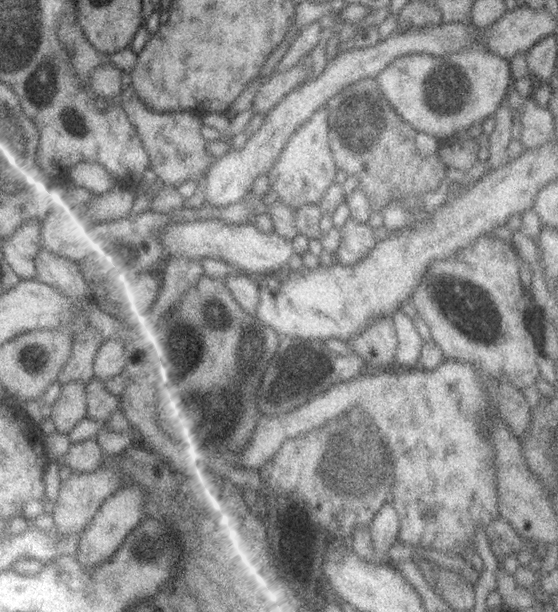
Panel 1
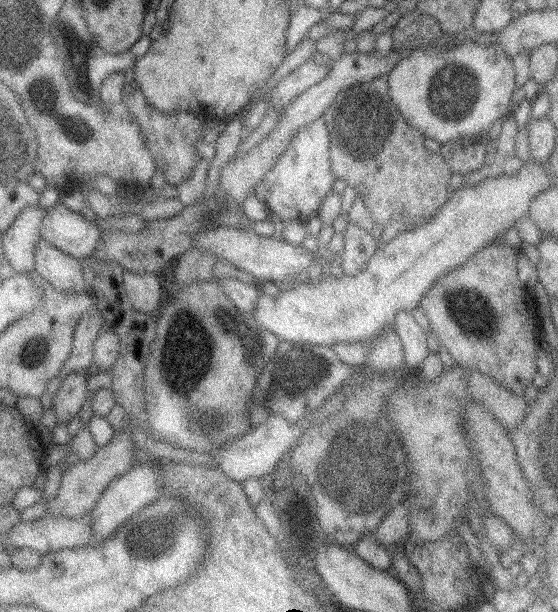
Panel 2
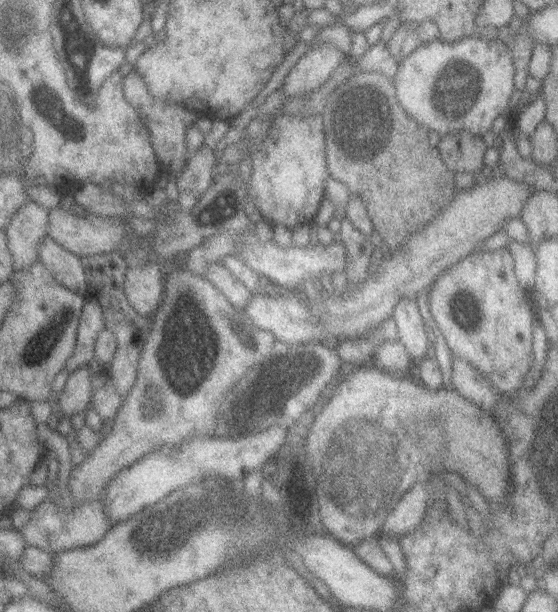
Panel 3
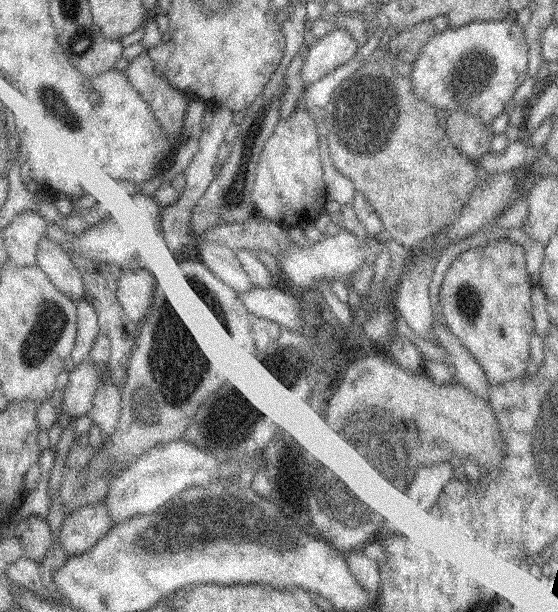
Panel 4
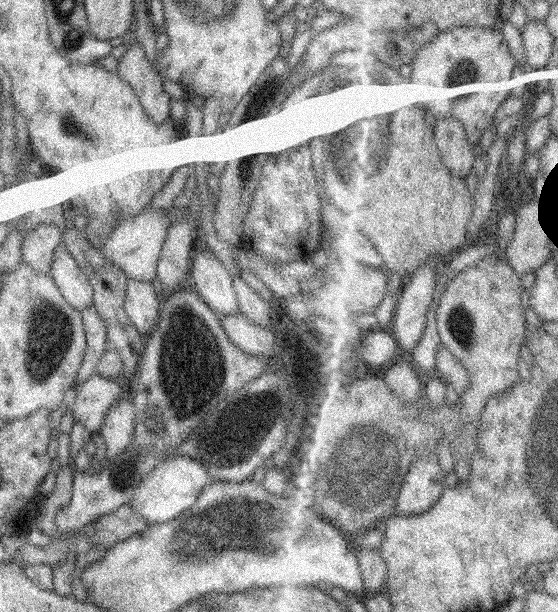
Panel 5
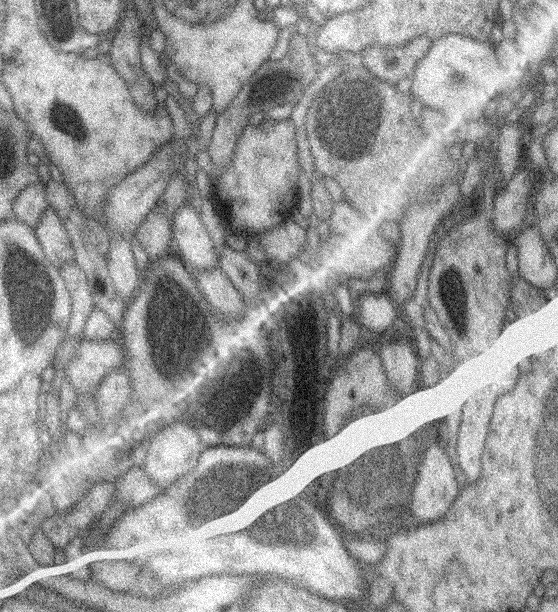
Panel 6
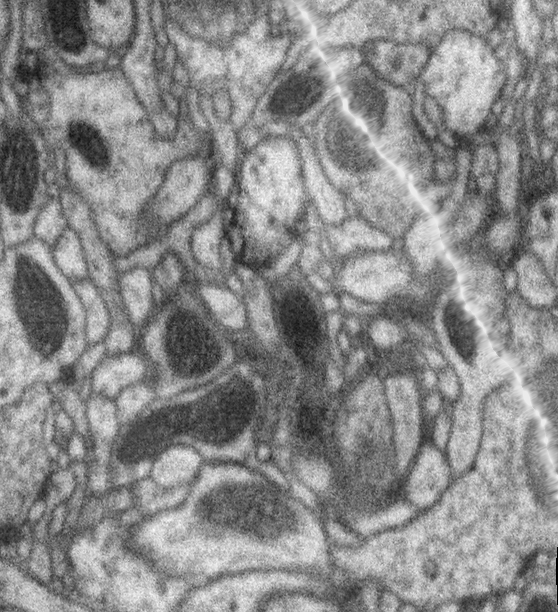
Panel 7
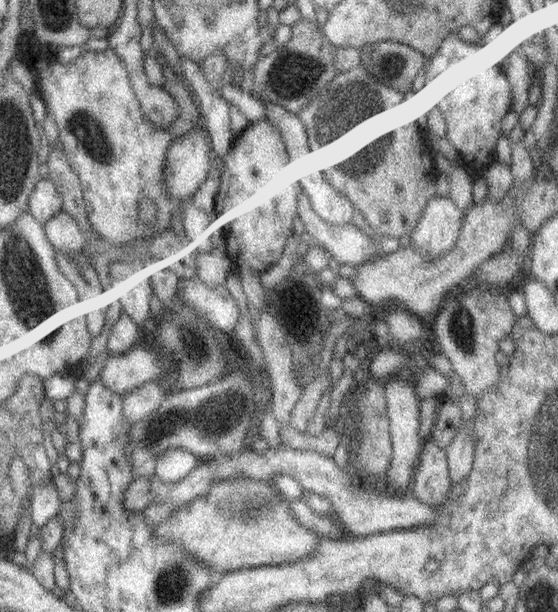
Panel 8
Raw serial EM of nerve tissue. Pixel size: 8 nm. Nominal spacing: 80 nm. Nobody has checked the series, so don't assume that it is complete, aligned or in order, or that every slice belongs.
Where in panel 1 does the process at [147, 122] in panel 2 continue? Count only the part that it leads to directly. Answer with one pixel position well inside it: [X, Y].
[176, 151]

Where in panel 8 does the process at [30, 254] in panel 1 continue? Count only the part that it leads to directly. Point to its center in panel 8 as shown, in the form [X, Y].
[44, 202]

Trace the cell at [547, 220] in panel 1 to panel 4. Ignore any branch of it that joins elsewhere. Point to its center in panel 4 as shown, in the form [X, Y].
[547, 215]

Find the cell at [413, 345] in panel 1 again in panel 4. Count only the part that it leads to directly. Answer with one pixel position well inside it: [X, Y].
[413, 303]

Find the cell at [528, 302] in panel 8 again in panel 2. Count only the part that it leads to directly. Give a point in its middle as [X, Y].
[553, 268]

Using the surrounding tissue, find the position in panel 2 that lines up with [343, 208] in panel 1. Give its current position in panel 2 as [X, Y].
[347, 214]

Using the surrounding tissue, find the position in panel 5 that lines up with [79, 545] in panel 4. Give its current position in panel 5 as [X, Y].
[92, 552]

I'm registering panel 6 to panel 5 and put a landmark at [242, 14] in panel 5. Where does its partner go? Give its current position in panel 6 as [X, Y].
[234, 12]

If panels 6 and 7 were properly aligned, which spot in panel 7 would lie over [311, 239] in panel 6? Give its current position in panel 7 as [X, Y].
[323, 253]

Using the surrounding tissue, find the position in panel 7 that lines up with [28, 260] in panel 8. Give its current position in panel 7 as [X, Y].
[34, 273]

